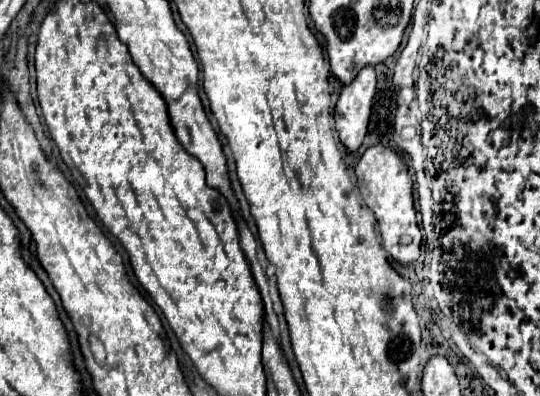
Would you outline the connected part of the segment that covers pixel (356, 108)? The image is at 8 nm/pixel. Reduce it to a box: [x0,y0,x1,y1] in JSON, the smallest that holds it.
[334,67,376,153]

